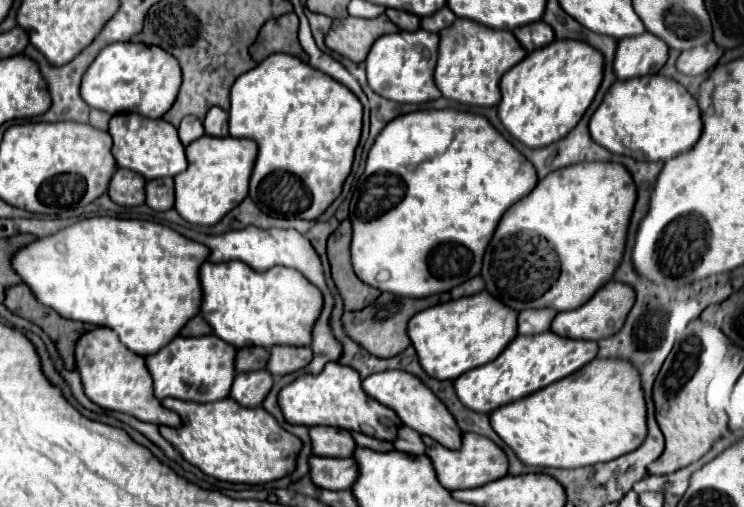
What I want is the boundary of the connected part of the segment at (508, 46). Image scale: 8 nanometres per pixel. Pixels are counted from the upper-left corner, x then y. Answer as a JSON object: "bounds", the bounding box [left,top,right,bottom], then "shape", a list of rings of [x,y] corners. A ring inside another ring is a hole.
{"bounds":[434,18,528,106],"shape":[[[456,18],[456,22],[440,30],[440,48],[434,80],[444,98],[470,106],[496,106],[500,102],[500,78],[518,64],[528,52],[516,42],[510,30],[492,30],[478,22]]]}

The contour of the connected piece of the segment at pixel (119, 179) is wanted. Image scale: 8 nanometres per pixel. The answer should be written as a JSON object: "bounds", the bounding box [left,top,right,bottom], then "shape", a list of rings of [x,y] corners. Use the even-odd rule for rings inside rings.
{"bounds":[108,168,146,206],"shape":[[[118,168],[110,180],[108,196],[120,206],[140,206],[144,204],[144,198],[146,198],[144,186],[146,186],[146,180],[140,174],[126,168]]]}

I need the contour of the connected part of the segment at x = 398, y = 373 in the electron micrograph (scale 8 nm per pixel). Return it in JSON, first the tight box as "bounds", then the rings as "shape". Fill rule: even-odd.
{"bounds":[362,370,462,450],"shape":[[[390,370],[390,372],[378,372],[368,376],[366,380],[362,380],[362,388],[366,390],[368,396],[372,396],[374,400],[382,402],[384,406],[392,408],[400,420],[414,428],[416,432],[436,438],[436,442],[440,442],[442,446],[450,448],[450,450],[458,450],[462,446],[462,430],[456,424],[456,418],[450,414],[450,410],[440,402],[440,398],[426,388],[414,374],[408,374],[404,370]]]}

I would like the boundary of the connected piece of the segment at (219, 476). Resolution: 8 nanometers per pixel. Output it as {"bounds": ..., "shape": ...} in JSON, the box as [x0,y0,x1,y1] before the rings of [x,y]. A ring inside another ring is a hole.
{"bounds":[160,398,302,484],"shape":[[[164,398],[162,406],[178,412],[182,426],[160,426],[160,434],[164,434],[164,438],[168,438],[190,464],[216,480],[266,484],[292,474],[296,468],[302,440],[286,432],[262,406],[244,408],[232,398],[208,404]]]}

